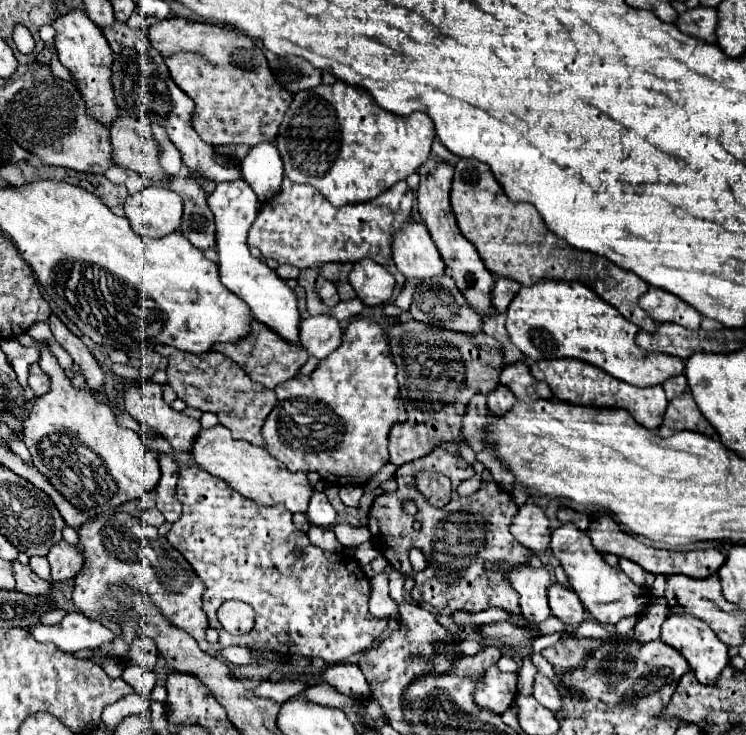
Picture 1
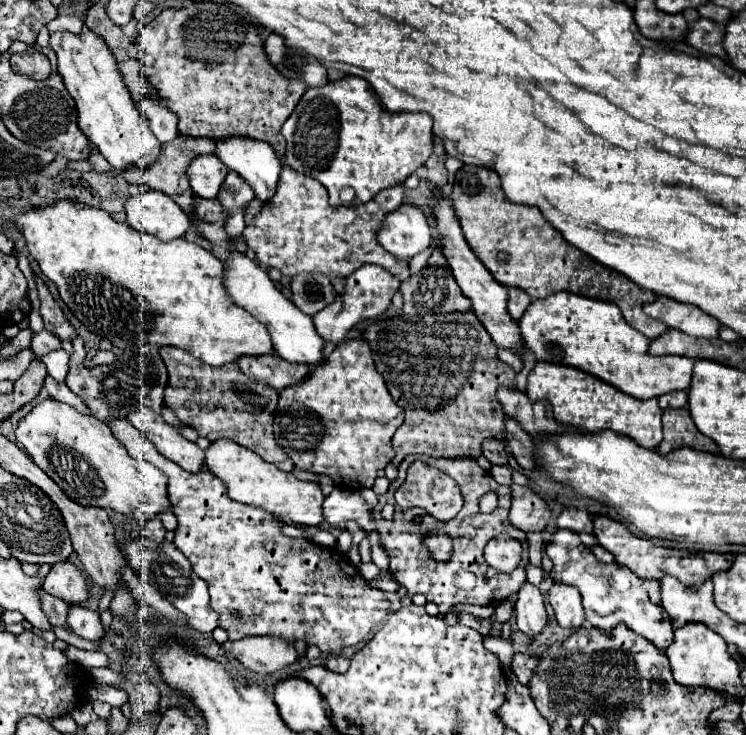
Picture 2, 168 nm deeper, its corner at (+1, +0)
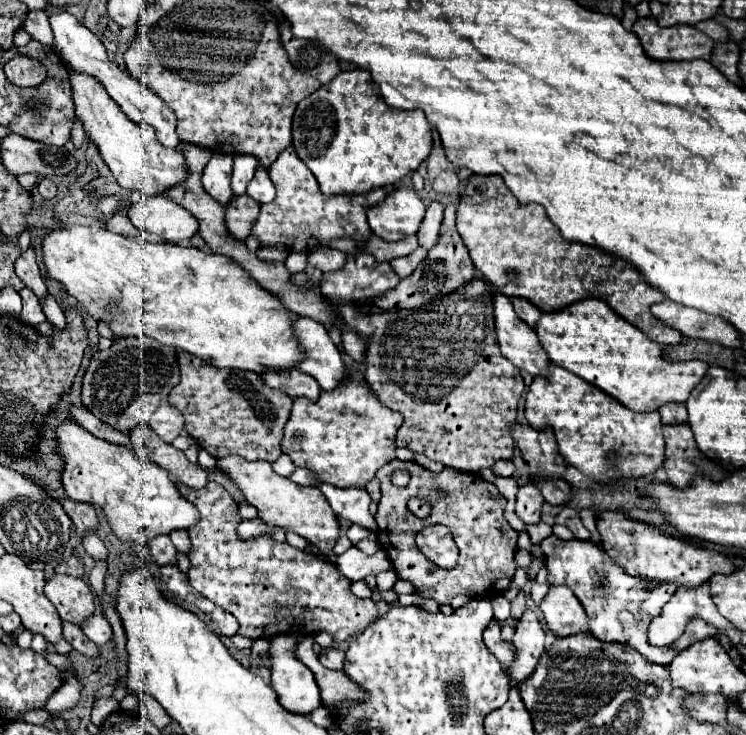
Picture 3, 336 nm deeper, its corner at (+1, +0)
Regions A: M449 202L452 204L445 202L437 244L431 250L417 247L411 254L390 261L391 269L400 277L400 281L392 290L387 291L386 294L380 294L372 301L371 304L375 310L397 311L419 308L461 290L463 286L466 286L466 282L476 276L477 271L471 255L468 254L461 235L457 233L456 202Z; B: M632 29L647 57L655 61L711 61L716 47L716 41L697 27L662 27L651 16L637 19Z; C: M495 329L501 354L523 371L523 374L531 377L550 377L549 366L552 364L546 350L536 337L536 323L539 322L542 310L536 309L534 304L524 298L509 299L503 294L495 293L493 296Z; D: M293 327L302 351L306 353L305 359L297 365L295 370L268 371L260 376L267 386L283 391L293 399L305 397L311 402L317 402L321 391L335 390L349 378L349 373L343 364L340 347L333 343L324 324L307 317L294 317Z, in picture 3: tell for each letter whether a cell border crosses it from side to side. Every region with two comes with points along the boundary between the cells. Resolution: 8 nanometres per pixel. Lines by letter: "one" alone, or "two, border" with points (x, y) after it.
A: two, border (428, 250), (413, 271), (407, 277), (400, 279)
B: one
C: two, border (510, 299), (509, 301), (515, 313), (534, 329)
D: two, border (295, 369), (308, 373), (321, 390)

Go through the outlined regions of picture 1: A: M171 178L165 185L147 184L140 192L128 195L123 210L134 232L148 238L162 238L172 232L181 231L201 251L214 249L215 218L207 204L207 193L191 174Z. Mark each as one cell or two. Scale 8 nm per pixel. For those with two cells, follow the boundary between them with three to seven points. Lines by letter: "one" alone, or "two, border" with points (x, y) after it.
A: two, border (164, 185), (181, 197), (181, 230)

